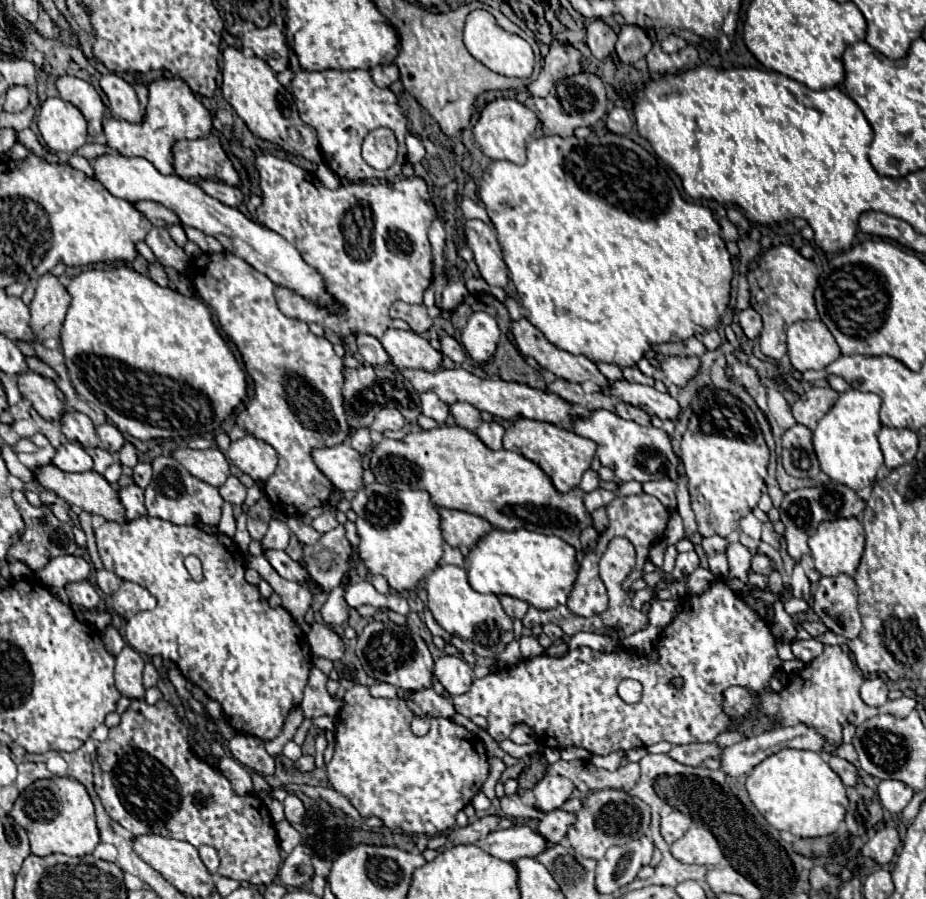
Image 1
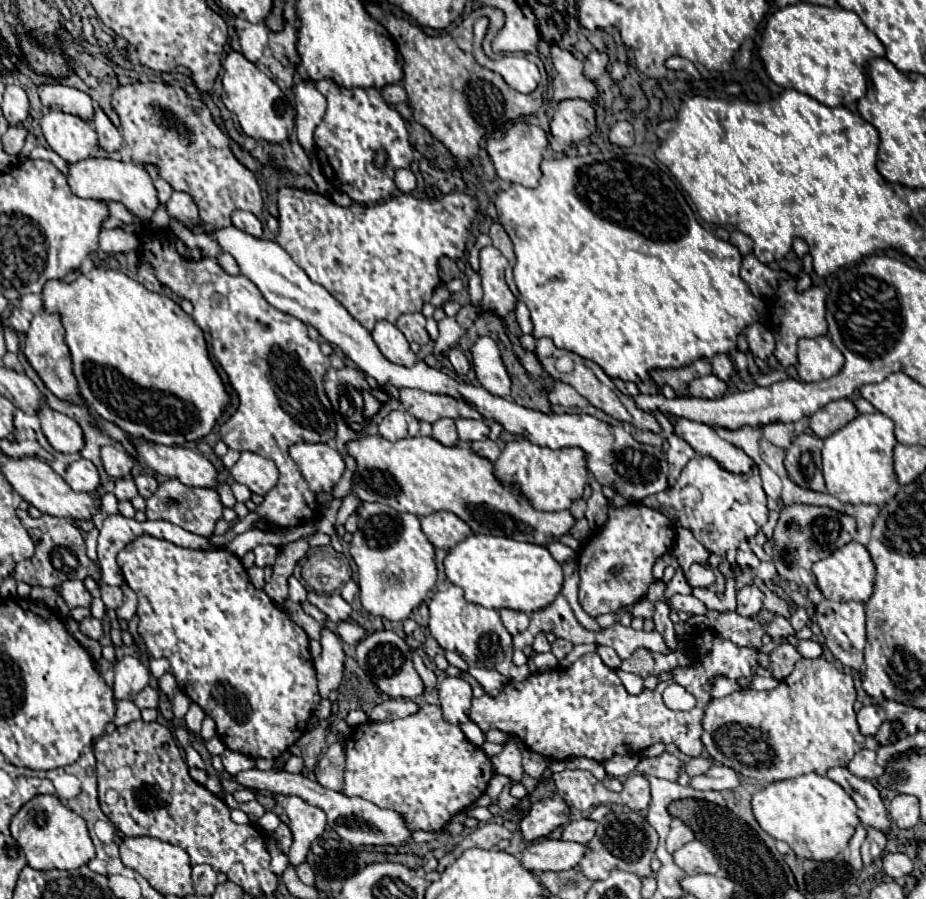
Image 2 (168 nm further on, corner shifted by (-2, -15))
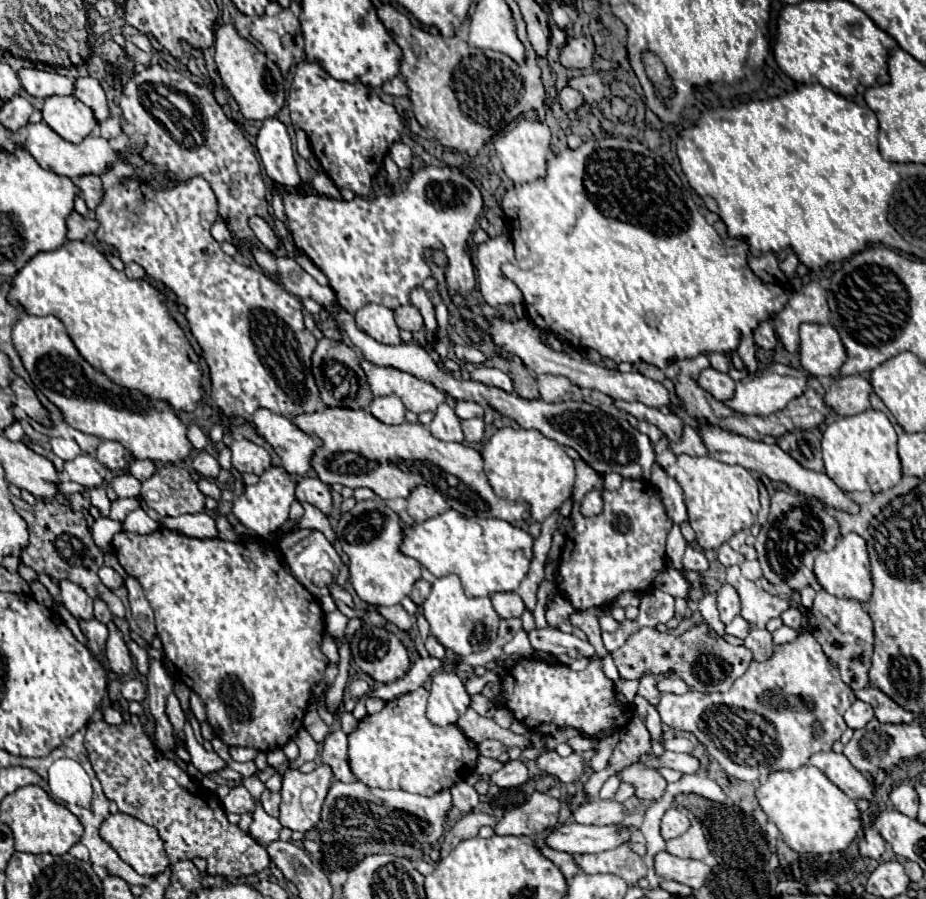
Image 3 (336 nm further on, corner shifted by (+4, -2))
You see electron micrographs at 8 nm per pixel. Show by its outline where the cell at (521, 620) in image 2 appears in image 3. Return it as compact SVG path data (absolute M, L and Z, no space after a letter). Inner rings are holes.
M498 592L490 596L492 606L500 618L518 618L524 612L524 602L516 592Z

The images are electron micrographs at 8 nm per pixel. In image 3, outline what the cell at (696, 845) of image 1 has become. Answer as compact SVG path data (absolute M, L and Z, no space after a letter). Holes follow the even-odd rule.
M692 824L690 830L684 832L682 836L668 840L666 850L678 858L694 858L694 860L704 860L710 854L703 826L696 824Z

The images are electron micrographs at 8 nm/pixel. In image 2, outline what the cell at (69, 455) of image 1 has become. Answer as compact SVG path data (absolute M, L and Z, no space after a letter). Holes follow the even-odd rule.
M78 459L78 461L70 463L66 467L64 479L66 479L66 483L74 491L88 491L88 493L92 493L100 485L98 469L88 459Z

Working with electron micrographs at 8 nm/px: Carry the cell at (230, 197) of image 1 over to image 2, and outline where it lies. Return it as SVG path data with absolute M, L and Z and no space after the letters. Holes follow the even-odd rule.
M234 211L232 213L232 225L254 235L254 237L260 237L262 235L262 223L248 211Z

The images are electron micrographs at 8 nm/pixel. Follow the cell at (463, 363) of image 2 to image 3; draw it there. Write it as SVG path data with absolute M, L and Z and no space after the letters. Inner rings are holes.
M454 346L454 352L456 352L458 360L462 360L462 362L472 362L472 364L486 362L486 356L476 346Z

